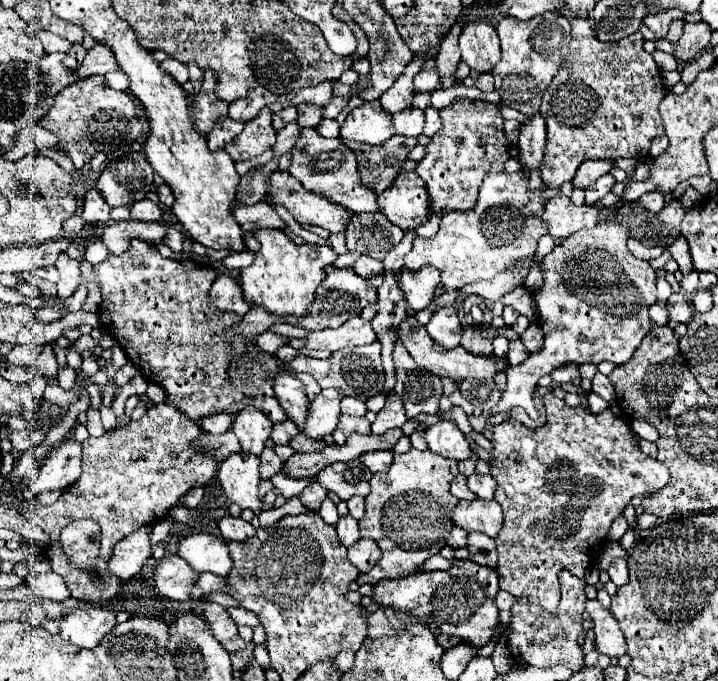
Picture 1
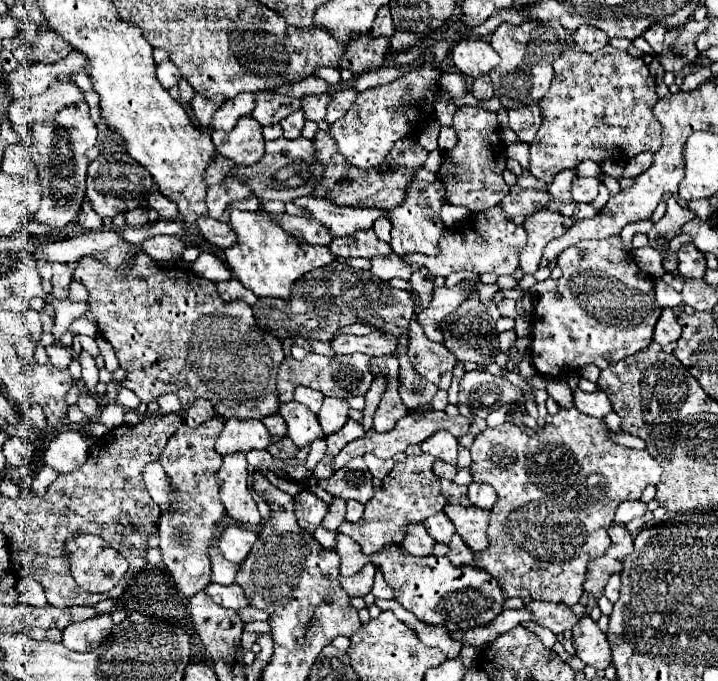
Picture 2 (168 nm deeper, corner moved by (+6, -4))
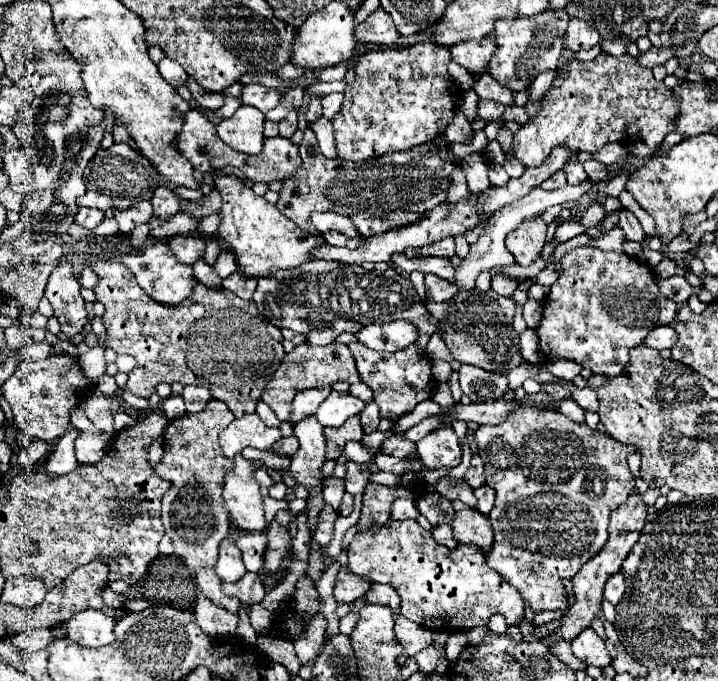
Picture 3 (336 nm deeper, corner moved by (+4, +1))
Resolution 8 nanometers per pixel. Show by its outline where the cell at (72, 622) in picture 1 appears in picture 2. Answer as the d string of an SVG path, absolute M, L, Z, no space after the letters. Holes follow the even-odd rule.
M101 614L85 622L73 622L63 630L63 644L75 652L91 652L103 642L113 628L111 616Z

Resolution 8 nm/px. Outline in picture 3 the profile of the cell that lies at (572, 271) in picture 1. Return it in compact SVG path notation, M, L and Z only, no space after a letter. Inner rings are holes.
M583 245L567 251L561 259L561 265L563 275L551 285L541 323L535 329L541 351L547 359L571 359L593 373L615 377L627 363L629 351L641 345L653 327L659 323L671 323L677 317L677 303L661 293L653 271L645 263L639 263L625 253L601 251L599 247Z

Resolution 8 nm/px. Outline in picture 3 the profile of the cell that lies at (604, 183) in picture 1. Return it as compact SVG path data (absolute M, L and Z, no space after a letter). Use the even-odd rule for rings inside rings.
M581 163L567 165L567 167L563 167L563 171L565 171L565 175L567 175L567 183L569 183L569 185L579 185L579 183L585 183L585 181L589 179Z

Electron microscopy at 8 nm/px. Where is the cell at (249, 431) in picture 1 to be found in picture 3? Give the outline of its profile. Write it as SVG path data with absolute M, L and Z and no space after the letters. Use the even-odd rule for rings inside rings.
M255 413L245 415L241 419L233 419L229 427L225 427L219 435L219 443L223 455L235 457L245 447L253 449L269 449L275 441L281 439L281 431L275 427L267 427Z

